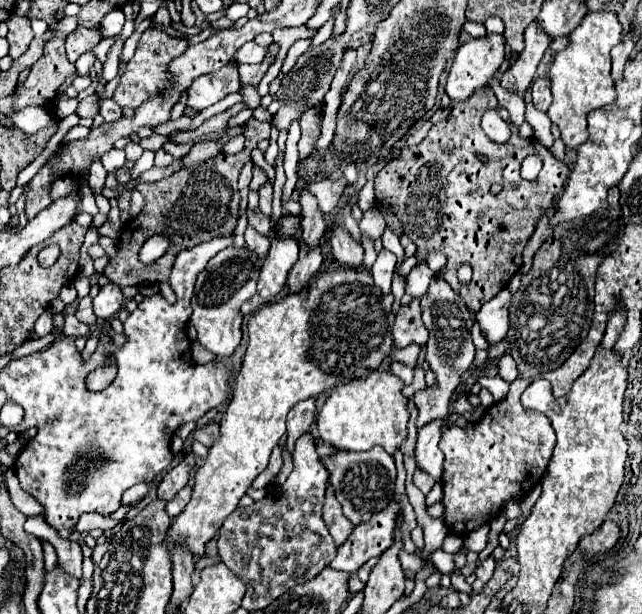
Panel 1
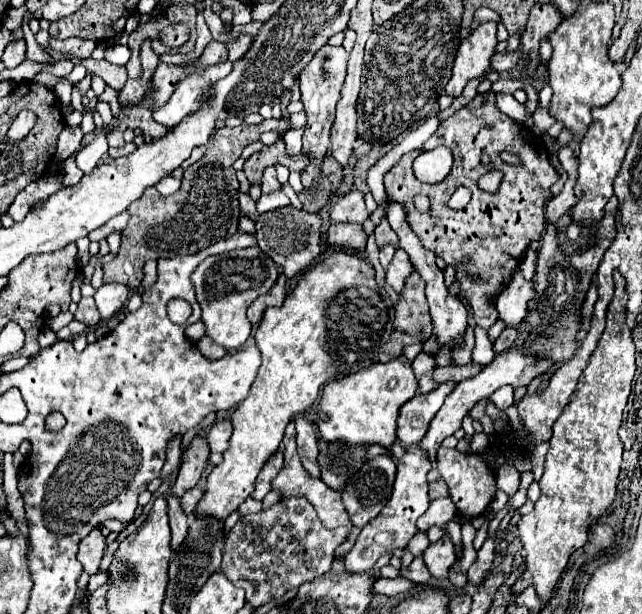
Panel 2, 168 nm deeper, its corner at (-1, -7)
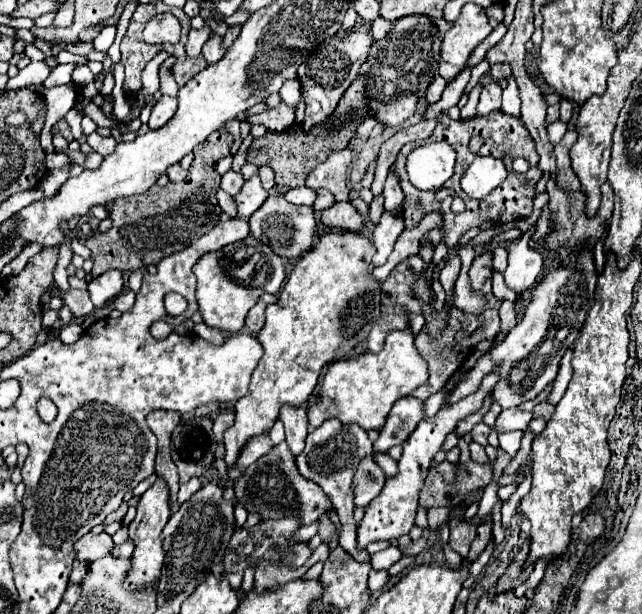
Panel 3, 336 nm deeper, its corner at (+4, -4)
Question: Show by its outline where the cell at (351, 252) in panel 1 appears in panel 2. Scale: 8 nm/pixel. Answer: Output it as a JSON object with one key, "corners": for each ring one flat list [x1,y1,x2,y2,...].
{"corners":[[331,223,327,237,333,245,343,245,357,251,363,251,367,243,367,233,359,223]]}

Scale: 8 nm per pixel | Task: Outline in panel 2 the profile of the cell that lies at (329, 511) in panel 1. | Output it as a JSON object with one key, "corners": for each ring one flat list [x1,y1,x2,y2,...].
{"corners":[[293,421,287,425,287,431,285,431,285,437,283,437,283,445,285,445,285,463,281,467,281,471,273,477,273,483,271,483,271,489,277,489,281,491,281,499,287,499,287,497,293,497,293,495,301,495,305,499,309,499,309,503,315,507,321,523,327,527,327,529,335,529,335,527,347,527,351,529,351,523,349,523,349,515,345,511,345,505,341,501,341,493,339,491,333,491,329,487,325,487,325,483,321,483,321,479,313,479,301,465,299,461,299,455,297,455,297,447,295,447,295,427,293,427]]}

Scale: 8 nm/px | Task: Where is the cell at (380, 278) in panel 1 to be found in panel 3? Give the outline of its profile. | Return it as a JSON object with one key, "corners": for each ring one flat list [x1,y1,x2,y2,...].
{"corners":[[392,212,382,214,382,218,380,218,380,222,372,234,372,242,376,246,376,256,372,260,374,266,386,264,386,260,394,248,394,242,402,234,402,230,404,230,404,218,402,216,394,216]]}

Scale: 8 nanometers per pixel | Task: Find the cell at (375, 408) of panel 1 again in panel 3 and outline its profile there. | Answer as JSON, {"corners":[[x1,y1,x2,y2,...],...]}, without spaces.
{"corners":[[392,332,378,354,366,352,358,358,336,360,330,364,322,380,320,400,308,408,308,422,312,428,318,428,324,420,338,418,342,424,360,424,364,430,380,430,392,404,410,396,426,380,428,364,420,358,412,332]]}

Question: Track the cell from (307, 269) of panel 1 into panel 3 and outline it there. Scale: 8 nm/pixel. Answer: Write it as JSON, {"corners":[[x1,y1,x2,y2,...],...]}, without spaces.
{"corners":[[270,196,264,202,264,208,258,208,250,216,250,234,258,238,262,244,268,244,274,252,278,252,278,256,288,260,296,260,312,248,314,232,316,232,316,222,314,222,312,206,290,204,286,202,284,196]]}

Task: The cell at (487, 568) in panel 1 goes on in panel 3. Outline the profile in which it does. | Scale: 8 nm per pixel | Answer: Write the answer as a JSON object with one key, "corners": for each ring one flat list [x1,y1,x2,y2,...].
{"corners":[[482,522,478,526,478,534,476,534,474,542,472,542,472,548,470,548,470,554,468,554,466,560,474,562,482,554,482,550,488,546,490,540,492,540,492,524,490,522]]}

